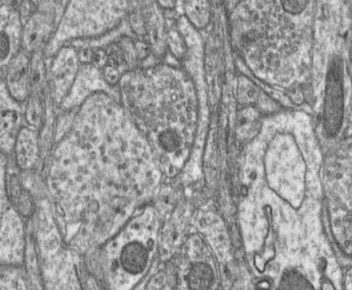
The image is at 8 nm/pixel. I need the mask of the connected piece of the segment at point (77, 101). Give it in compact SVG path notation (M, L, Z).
M81 63L70 90L58 105L58 112L79 109L83 102L95 92L103 92L115 102L121 103L118 84L109 84L103 77L102 69L93 63Z

